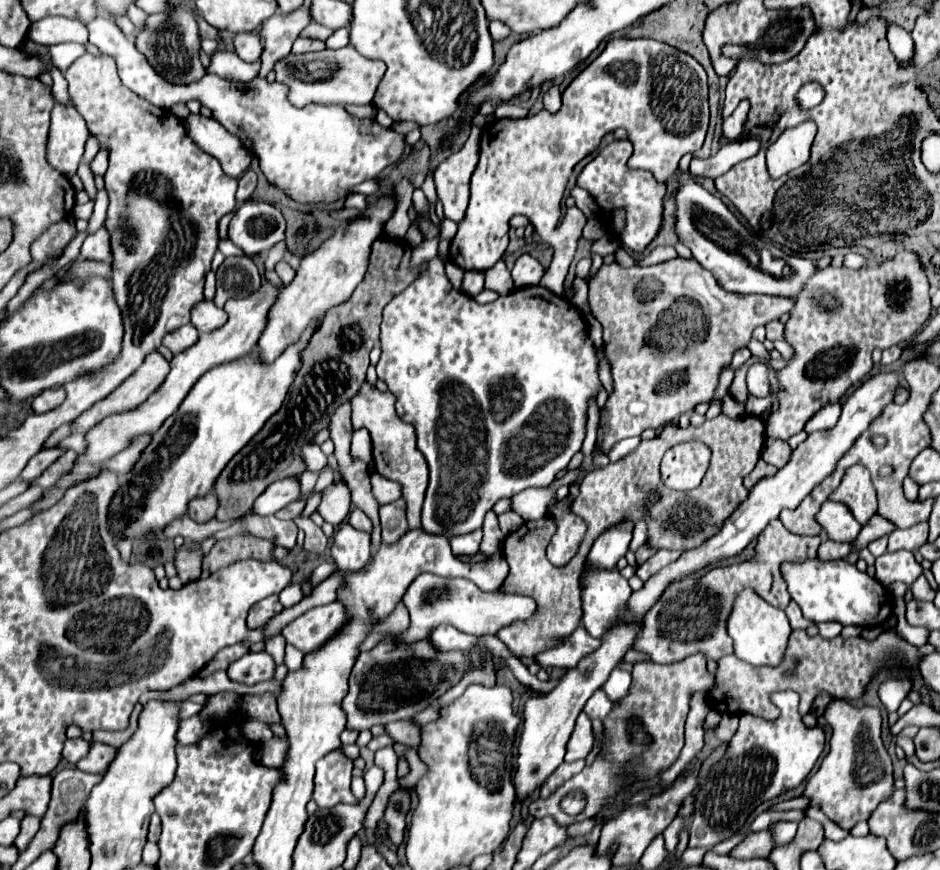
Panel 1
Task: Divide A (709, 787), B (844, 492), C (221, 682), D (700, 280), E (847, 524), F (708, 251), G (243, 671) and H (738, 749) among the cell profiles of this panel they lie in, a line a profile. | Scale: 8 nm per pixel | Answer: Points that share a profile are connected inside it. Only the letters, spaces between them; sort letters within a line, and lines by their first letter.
A H
B
C
D
E
F
G

